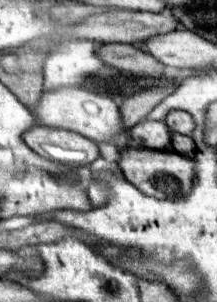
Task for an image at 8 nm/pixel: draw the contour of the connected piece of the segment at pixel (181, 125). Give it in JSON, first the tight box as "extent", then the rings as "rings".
{"extent":[165,111,195,135],"rings":[[[171,111],[165,119],[167,127],[175,133],[181,133],[181,135],[193,135],[193,129],[195,129],[195,121],[191,119],[189,113],[185,111]]]}

